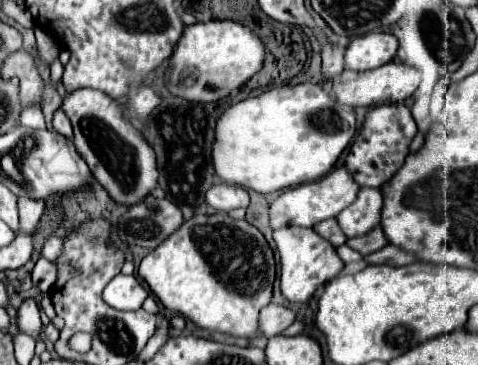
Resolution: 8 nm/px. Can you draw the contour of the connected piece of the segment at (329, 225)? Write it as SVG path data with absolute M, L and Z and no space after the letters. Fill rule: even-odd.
M334 217L318 223L314 229L316 229L318 235L322 235L324 239L328 239L334 247L340 247L340 245L346 243L346 239L348 239L348 237L342 233L342 229L338 227L338 221L336 221Z

